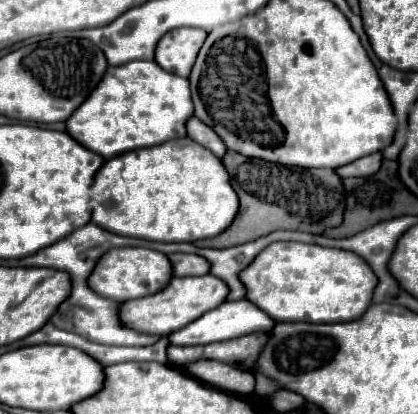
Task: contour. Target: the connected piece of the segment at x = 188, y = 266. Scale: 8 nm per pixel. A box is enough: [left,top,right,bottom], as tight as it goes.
[168,253,210,277]

